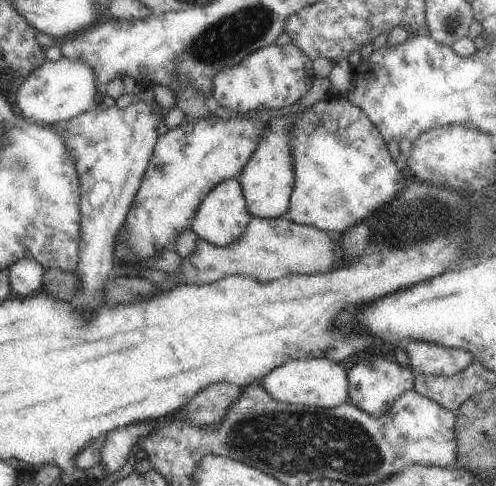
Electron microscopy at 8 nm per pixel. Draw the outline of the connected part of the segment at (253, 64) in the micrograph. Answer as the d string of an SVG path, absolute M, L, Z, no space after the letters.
M274 42L255 50L238 64L220 70L213 78L212 97L220 106L240 115L254 110L288 108L308 94L314 77L312 69L311 58L297 46L292 43L276 45Z

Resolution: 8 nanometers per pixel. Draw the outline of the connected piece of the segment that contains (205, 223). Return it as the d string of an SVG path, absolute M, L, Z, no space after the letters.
M234 178L222 181L216 185L203 199L192 219L191 229L200 240L208 241L216 246L230 245L238 241L252 220L252 214L246 204L241 184Z

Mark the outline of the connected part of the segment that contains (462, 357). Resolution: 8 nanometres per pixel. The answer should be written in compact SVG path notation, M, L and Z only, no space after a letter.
M410 341L404 346L408 368L418 375L453 375L464 370L473 356L464 349L453 349L424 341Z

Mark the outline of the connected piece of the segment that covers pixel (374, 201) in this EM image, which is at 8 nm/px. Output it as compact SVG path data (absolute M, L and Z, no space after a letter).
M330 95L306 108L293 125L290 136L295 181L288 210L281 216L290 222L316 227L329 234L344 233L394 201L404 190L405 172L396 166L384 137L364 111L346 98Z

